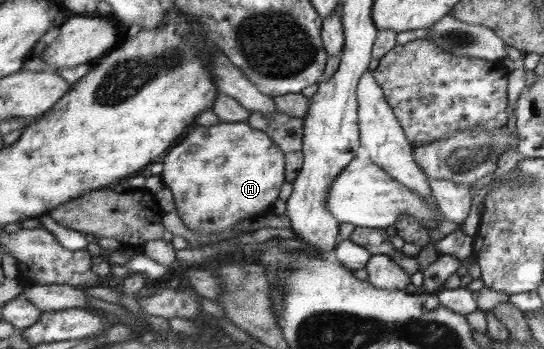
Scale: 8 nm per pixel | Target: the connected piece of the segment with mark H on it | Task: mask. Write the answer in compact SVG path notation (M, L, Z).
M219 122L211 127L197 126L185 139L181 139L181 143L177 143L164 155L161 163L163 170L159 178L172 193L175 213L185 227L198 234L233 229L244 219L253 220L269 213L269 205L277 199L279 187L284 182L284 153L265 132L246 122Z

